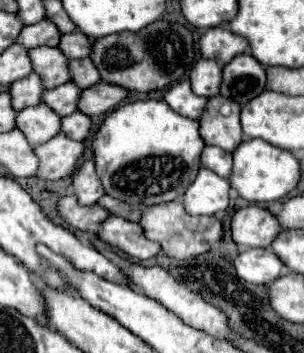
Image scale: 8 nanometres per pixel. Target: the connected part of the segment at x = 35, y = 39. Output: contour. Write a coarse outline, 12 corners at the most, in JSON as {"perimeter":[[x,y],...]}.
{"perimeter":[[48,19],[24,27],[16,43],[56,47],[60,31]]}

